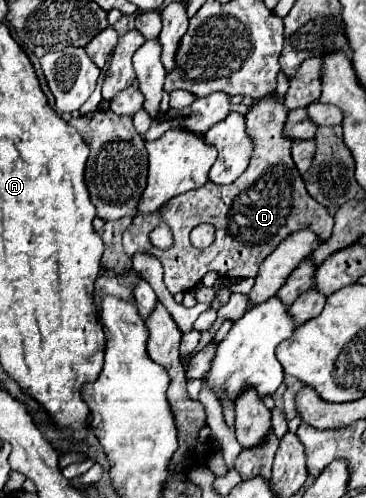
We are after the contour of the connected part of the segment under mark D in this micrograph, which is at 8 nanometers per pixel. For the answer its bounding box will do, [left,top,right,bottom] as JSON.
[122,93,334,293]

